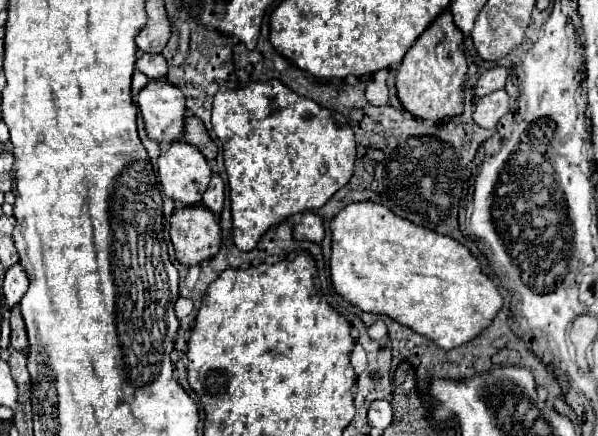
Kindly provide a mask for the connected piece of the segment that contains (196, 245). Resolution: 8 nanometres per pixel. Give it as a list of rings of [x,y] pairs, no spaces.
[[[181,206],[171,216],[171,242],[183,266],[197,266],[221,248],[217,216],[205,206]]]

